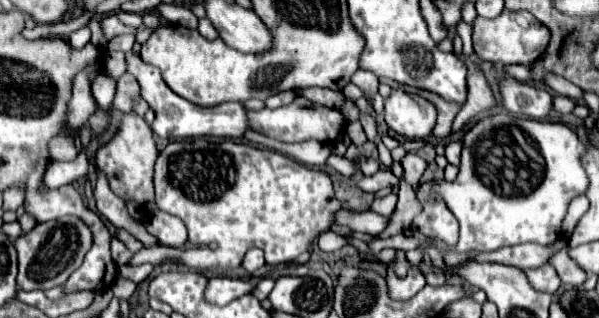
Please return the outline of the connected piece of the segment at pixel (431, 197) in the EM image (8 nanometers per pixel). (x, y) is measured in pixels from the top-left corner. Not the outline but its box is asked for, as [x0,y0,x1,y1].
[410,182,458,244]

